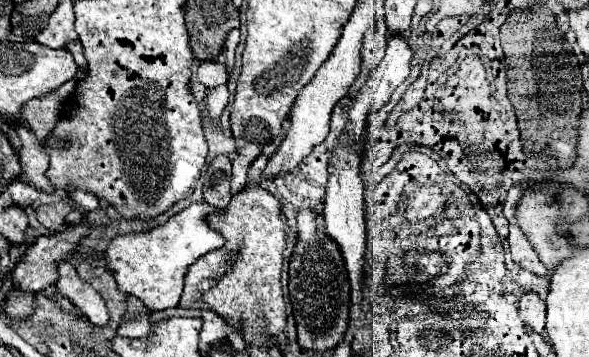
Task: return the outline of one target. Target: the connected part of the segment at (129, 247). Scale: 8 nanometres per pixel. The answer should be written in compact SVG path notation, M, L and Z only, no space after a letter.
M194 203L182 213L174 215L168 223L152 229L150 233L128 233L112 239L106 255L98 263L114 271L114 279L120 291L142 299L146 307L154 311L176 307L184 289L188 267L196 263L196 259L200 259L202 255L224 245L224 237L214 231L206 221L206 215L220 211L222 209L214 209L208 203Z

